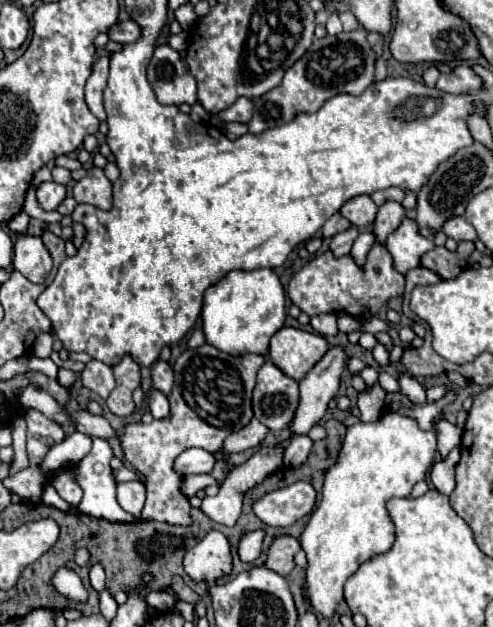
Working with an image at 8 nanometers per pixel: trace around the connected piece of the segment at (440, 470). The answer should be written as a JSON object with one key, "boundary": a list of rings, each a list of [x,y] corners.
{"boundary":[[[454,450],[446,460],[440,460],[432,466],[430,478],[432,478],[432,484],[436,486],[438,492],[450,494],[454,490],[454,468],[456,468],[458,460],[460,460],[460,452]]]}

